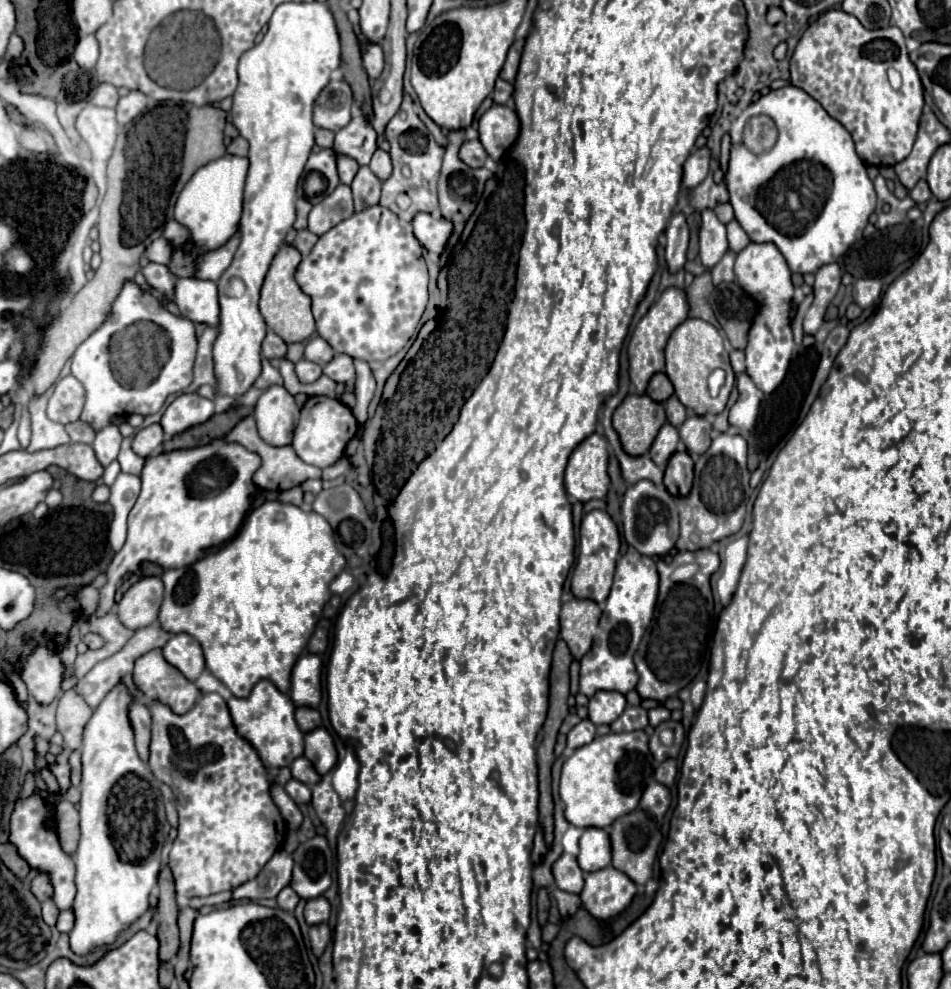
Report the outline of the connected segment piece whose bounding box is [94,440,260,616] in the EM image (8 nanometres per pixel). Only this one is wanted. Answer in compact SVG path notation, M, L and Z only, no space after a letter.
M214 440L208 446L192 450L174 450L146 460L140 474L142 492L128 518L128 540L106 570L108 582L100 588L100 602L94 616L112 612L122 578L138 572L142 562L154 562L162 568L182 568L200 560L204 550L230 540L250 508L250 494L256 490L252 474L258 466L260 458L254 452L226 440Z

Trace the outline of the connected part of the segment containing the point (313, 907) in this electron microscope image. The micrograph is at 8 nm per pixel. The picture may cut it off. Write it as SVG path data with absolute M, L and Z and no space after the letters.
M318 896L314 900L308 900L306 902L306 908L304 908L304 918L306 918L306 922L310 926L312 924L326 922L330 918L330 902L324 896Z

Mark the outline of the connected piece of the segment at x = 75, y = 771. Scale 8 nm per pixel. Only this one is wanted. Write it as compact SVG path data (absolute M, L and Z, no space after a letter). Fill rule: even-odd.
M74 750L70 754L70 768L72 768L72 786L80 786L80 772L82 772L82 766L80 766L80 752Z

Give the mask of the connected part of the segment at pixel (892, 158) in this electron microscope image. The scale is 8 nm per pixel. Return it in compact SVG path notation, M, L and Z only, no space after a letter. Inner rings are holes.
M828 10L802 34L790 58L790 82L818 100L822 108L852 134L856 152L866 164L894 166L910 154L924 106L924 88L914 64L908 58L904 36L898 28L888 26L868 30L852 14L846 14L844 10ZM888 68L898 70L902 76L902 86L898 90L894 90L888 82Z

